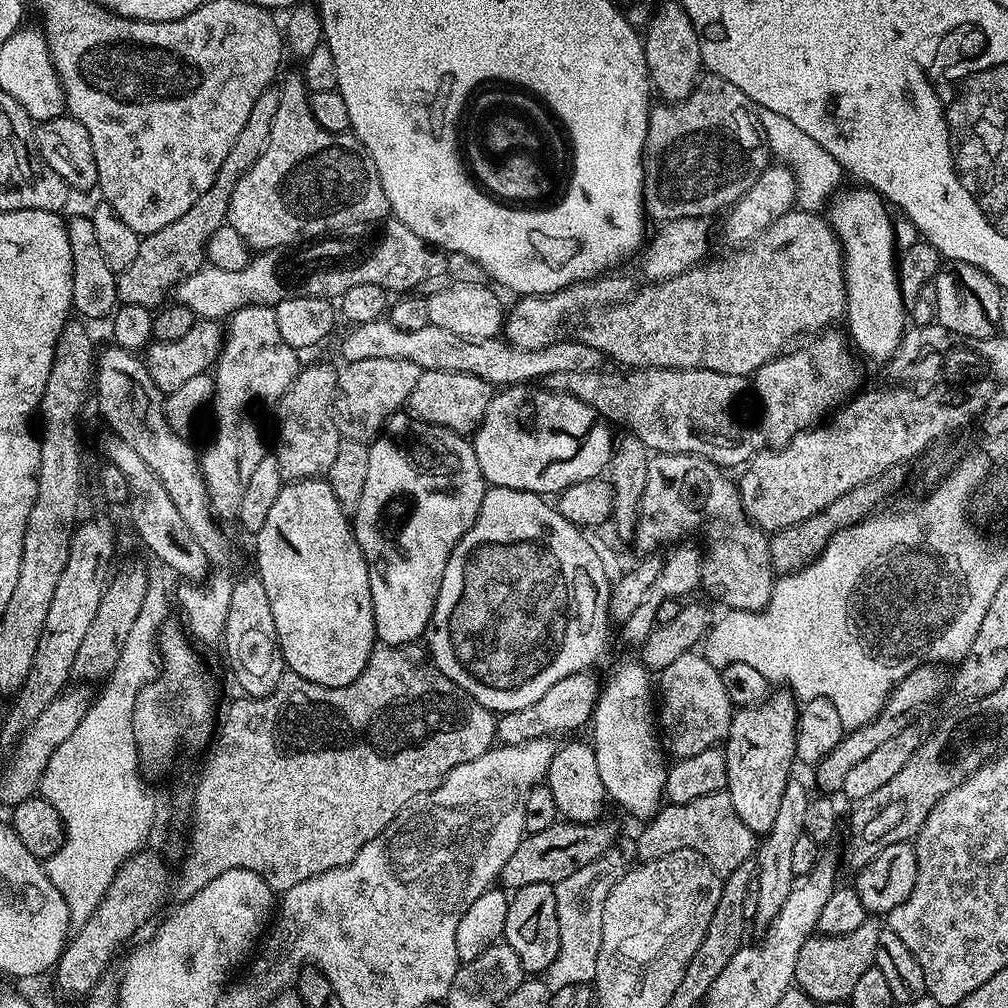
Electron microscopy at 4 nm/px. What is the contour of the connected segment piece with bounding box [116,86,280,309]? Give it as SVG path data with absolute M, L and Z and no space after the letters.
M269 86L262 94L258 94L258 102L250 110L250 118L246 118L246 126L242 126L242 134L234 138L234 146L230 146L230 154L222 161L222 166L214 178L214 186L182 214L170 222L170 226L162 226L162 230L154 230L143 237L138 246L138 254L126 270L116 277L116 294L120 304L141 304L150 309L163 305L170 293L190 274L205 267L206 249L210 234L221 228L228 218L230 194L234 194L234 186L244 177L246 170L258 162L258 158L266 150L270 142L270 130L274 122L274 114L278 114L280 89Z

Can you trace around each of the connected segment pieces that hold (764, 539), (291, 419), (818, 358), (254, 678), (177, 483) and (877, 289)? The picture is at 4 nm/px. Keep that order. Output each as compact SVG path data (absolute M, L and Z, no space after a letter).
M661 452L648 461L646 470L646 490L642 490L640 517L636 523L634 545L640 554L652 554L663 544L675 545L688 538L691 532L699 528L708 528L708 549L704 548L700 562L700 584L716 600L721 600L728 610L746 610L761 612L770 602L774 569L770 540L763 528L759 528L744 512L740 500L740 489L727 480L725 473L701 456L691 456L681 452Z
M328 364L301 367L286 394L274 405L278 470L286 482L327 477L341 442L336 427L337 369Z
M840 330L819 333L811 342L805 343L808 344L805 348L797 347L778 356L754 373L754 396L756 392L760 399L760 424L769 445L786 445L800 431L819 425L860 388L857 353L849 337L843 331L836 331Z
M251 575L237 579L232 585L222 649L228 655L232 676L241 688L239 691L246 696L268 696L283 678L286 665L274 630L274 613L270 610L266 586L262 586L259 575Z
M109 346L105 352L103 349L99 353L94 377L94 400L100 403L100 412L108 423L107 427L121 436L141 456L146 466L154 470L158 482L162 482L166 494L170 494L170 502L178 506L178 514L182 514L190 534L194 534L209 561L213 565L224 564L232 552L232 544L220 529L221 521L212 510L197 449L192 449L166 418L165 399L165 393L154 386L150 370L137 353L115 346Z
M852 186L849 192L841 191L838 198L830 204L832 216L830 223L840 239L844 249L844 281L848 291L848 310L846 313L847 335L857 353L869 356L872 360L887 362L898 350L906 331L906 305L900 293L900 273L898 271L898 249L896 247L896 230L894 216L891 216L889 205L884 197L873 192L871 188Z

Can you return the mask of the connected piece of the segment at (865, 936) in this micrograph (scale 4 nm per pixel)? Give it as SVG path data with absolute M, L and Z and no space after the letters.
M869 918L862 922L862 926L858 926L858 930L850 934L813 934L809 940L802 942L802 951L798 954L795 987L820 1006L826 1002L851 1001L858 978L862 978L862 974L866 974L866 970L870 970L876 963L881 927L879 919Z

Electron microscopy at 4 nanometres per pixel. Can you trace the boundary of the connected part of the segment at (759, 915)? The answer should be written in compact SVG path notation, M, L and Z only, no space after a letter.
M789 778L786 782L786 790L782 790L782 803L778 806L778 814L774 817L774 826L763 833L762 839L758 844L758 851L754 856L756 865L755 879L760 880L760 885L754 888L758 898L758 906L754 917L754 924L760 930L767 929L774 918L782 910L782 902L786 902L786 897L790 895L790 890L794 887L797 879L794 874L793 847L798 843L798 838L804 836L806 826L806 806L810 799L808 788L797 778Z

